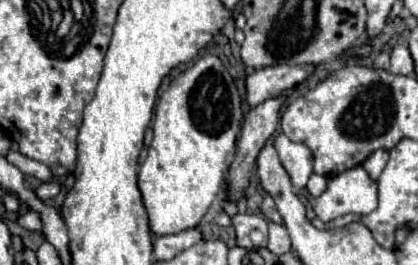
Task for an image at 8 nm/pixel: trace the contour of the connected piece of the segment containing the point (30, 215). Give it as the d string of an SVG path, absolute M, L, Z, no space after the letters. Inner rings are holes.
M31 210L25 212L25 214L21 214L17 218L17 222L19 222L19 226L23 226L27 230L41 230L41 218L35 212L31 212Z

